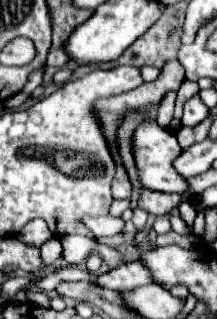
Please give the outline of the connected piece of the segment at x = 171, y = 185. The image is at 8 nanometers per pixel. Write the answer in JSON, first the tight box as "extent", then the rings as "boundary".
{"extent":[133,121,193,199],"boundary":[[[155,121],[143,123],[137,131],[135,131],[135,139],[133,139],[133,153],[135,153],[135,161],[139,167],[139,177],[141,183],[151,189],[151,191],[161,191],[161,193],[179,193],[179,195],[187,195],[189,199],[193,197],[189,193],[189,183],[183,175],[177,173],[177,169],[173,167],[173,161],[181,155],[181,147],[177,143],[177,137],[171,133],[171,129],[161,129]]]}

